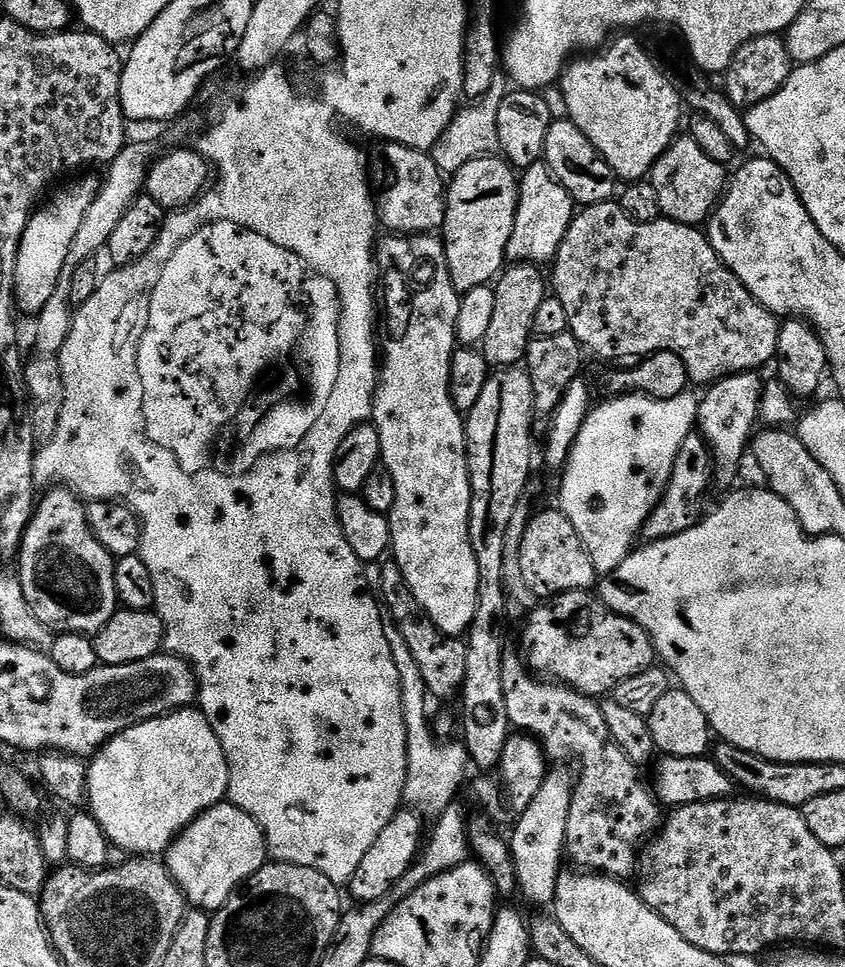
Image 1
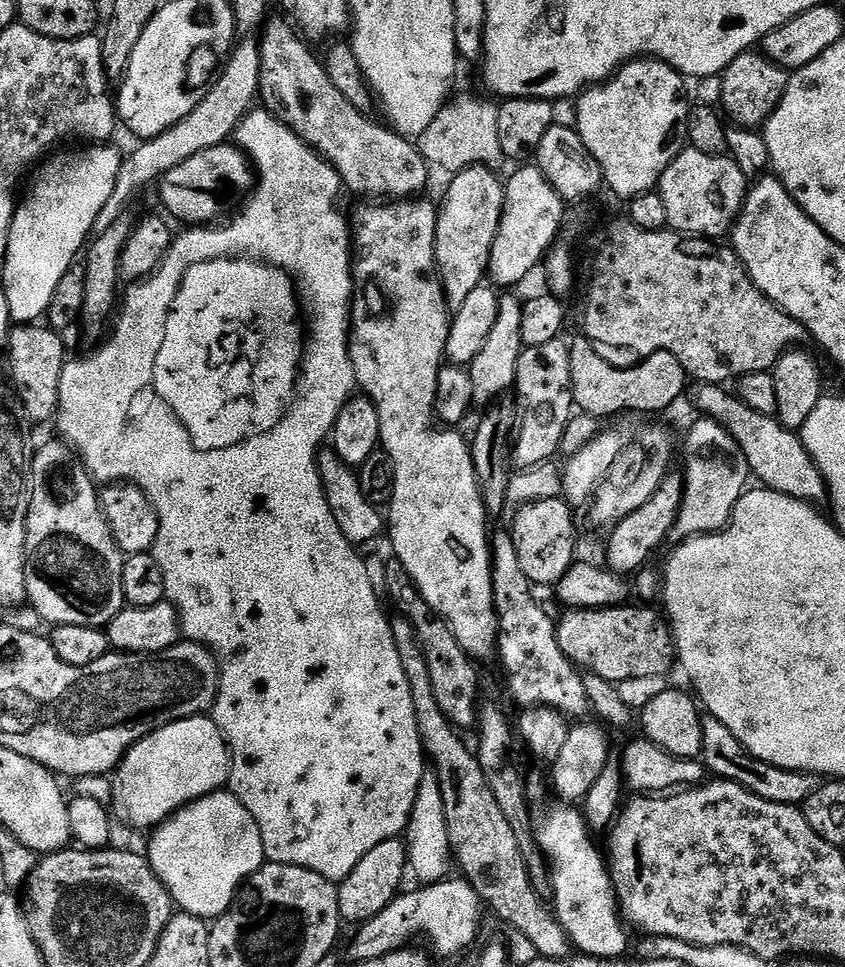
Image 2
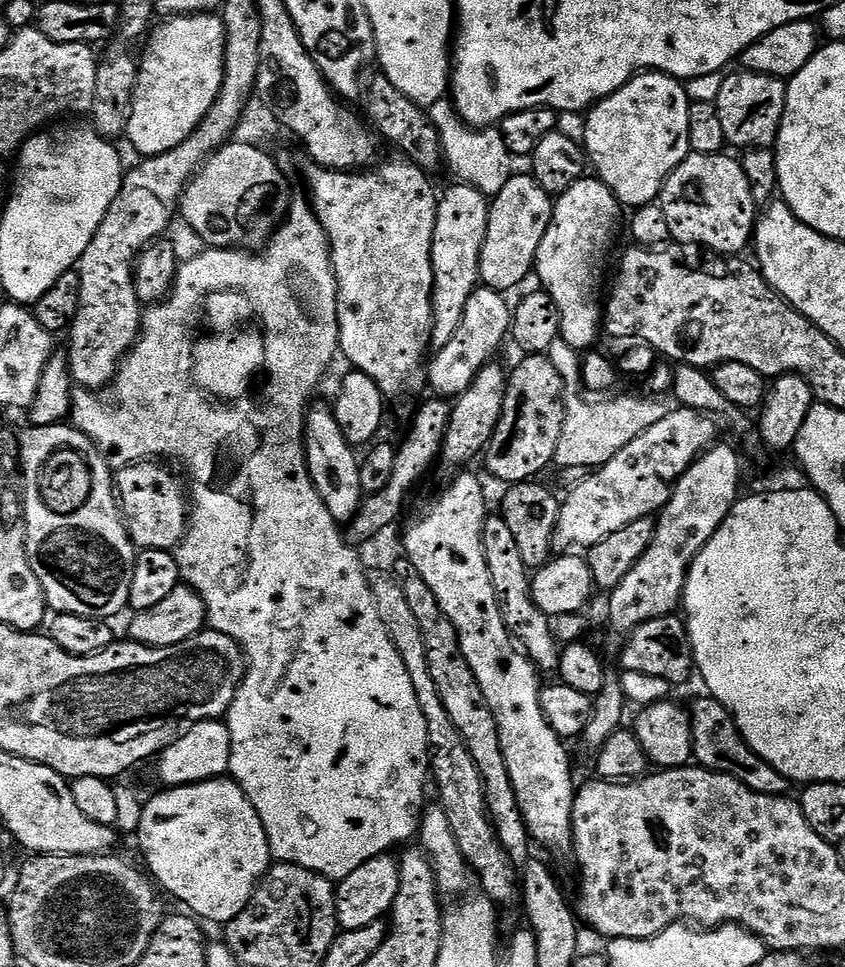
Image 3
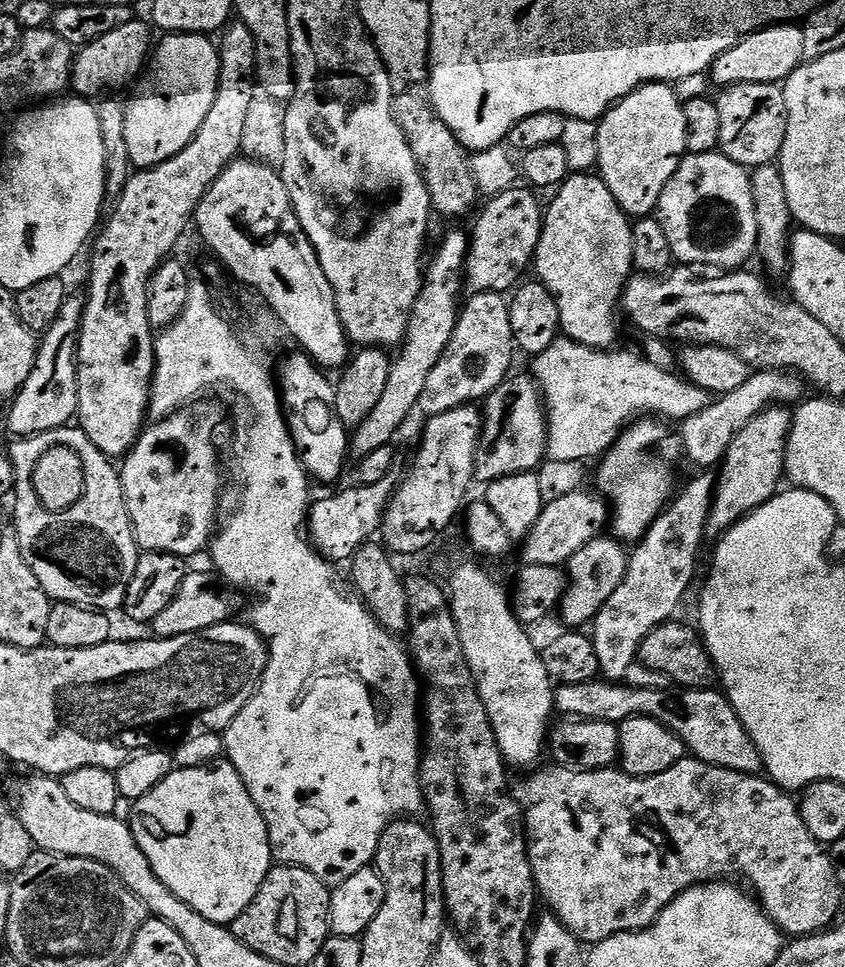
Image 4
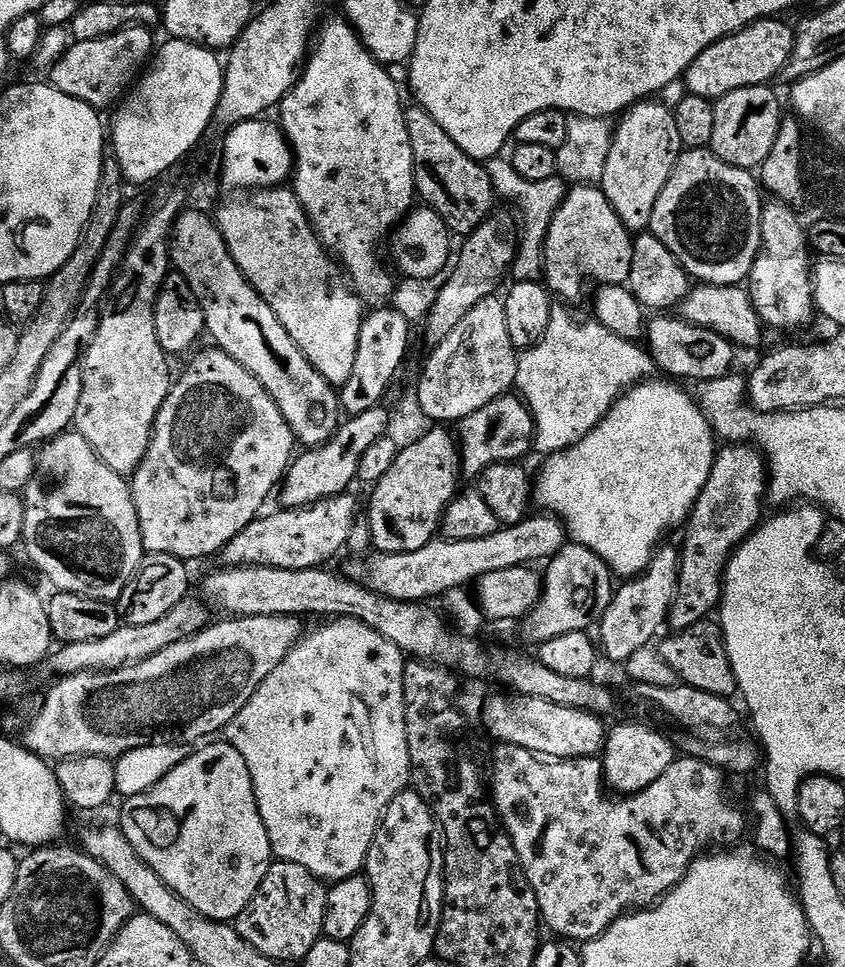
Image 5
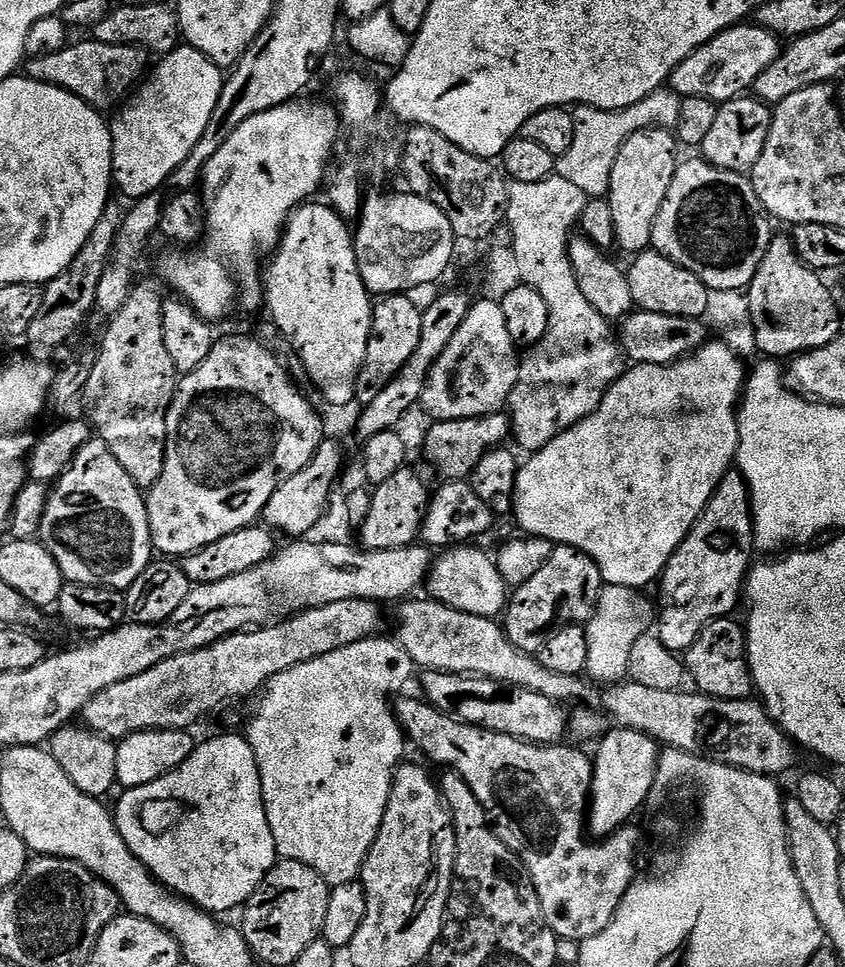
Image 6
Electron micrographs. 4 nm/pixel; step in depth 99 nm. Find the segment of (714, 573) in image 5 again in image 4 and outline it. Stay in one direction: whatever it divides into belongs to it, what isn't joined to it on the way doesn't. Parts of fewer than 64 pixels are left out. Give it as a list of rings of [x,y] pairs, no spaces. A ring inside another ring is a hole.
[[[770,406],[753,418],[726,450],[718,468],[716,493],[708,519],[707,535],[719,538],[735,526],[743,516],[749,516],[777,495],[780,479],[785,479],[784,459],[788,449],[788,435],[792,429],[793,409],[788,406]]]

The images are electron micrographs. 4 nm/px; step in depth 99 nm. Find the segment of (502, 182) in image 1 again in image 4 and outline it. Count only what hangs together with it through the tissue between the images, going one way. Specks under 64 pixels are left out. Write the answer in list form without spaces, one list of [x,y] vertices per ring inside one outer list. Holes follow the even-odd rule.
[[[456,228],[441,238],[433,256],[431,253],[422,276],[420,293],[414,302],[414,310],[408,323],[408,334],[403,344],[399,345],[395,353],[397,356],[392,360],[390,382],[386,382],[386,394],[382,394],[382,402],[378,402],[378,406],[370,410],[370,418],[366,418],[366,422],[362,422],[351,437],[350,452],[353,457],[359,458],[382,446],[392,444],[400,432],[400,427],[407,422],[408,415],[417,411],[422,389],[426,387],[426,381],[429,380],[434,366],[438,366],[438,358],[442,358],[446,346],[450,346],[450,338],[454,334],[456,323],[460,320],[462,297],[466,292],[464,265],[468,262],[469,243],[469,233]]]

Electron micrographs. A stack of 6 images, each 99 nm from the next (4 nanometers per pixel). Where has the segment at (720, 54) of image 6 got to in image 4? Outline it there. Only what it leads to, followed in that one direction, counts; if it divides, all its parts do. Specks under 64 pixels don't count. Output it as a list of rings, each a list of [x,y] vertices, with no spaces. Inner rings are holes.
[[[796,22],[769,24],[742,38],[726,54],[722,54],[712,64],[710,80],[717,89],[723,90],[735,84],[780,84],[788,79],[794,69],[805,63],[806,34]]]

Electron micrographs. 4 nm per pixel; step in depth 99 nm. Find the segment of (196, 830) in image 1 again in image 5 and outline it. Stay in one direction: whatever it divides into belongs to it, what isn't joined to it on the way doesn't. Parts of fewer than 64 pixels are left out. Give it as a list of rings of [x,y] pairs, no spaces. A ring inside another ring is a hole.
[[[216,742],[205,743],[200,746],[205,746],[205,748],[200,748],[197,752],[195,750],[189,754],[180,765],[174,766],[152,789],[138,794],[136,797],[125,799],[122,804],[124,809],[120,812],[118,827],[123,832],[124,837],[130,842],[130,846],[134,846],[134,850],[138,850],[138,854],[154,870],[154,874],[158,874],[158,878],[162,878],[162,882],[166,882],[166,886],[170,886],[170,890],[174,890],[174,894],[178,894],[186,902],[190,902],[190,906],[194,906],[194,910],[202,913],[205,920],[232,922],[242,914],[242,910],[246,910],[246,906],[254,898],[258,886],[262,886],[262,878],[266,878],[268,867],[274,862],[274,857],[270,846],[270,838],[266,834],[266,826],[262,822],[262,814],[258,810],[258,802],[256,801],[254,786],[250,778],[250,766],[246,766],[246,758],[242,758],[242,754],[238,754],[238,750],[234,750],[232,744],[227,742],[221,742],[221,744],[212,743]]]

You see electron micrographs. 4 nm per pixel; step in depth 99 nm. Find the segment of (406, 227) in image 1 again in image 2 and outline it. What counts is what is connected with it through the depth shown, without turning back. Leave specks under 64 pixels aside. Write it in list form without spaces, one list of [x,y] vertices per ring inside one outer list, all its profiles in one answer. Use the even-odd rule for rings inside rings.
[[[269,19],[262,28],[264,37],[259,37],[258,40],[262,58],[258,96],[262,104],[264,100],[263,107],[279,116],[315,152],[319,152],[324,159],[329,160],[336,167],[341,183],[347,191],[349,188],[360,196],[368,196],[364,198],[372,202],[397,202],[419,197],[423,193],[420,191],[428,184],[428,171],[430,171],[430,165],[420,153],[419,147],[409,137],[401,136],[391,127],[383,123],[375,124],[368,114],[346,102],[346,94],[342,94],[342,90],[338,90],[338,86],[330,82],[330,74],[326,74],[321,57],[315,56],[307,48],[309,45],[298,35],[297,29],[287,19],[284,20]]]

